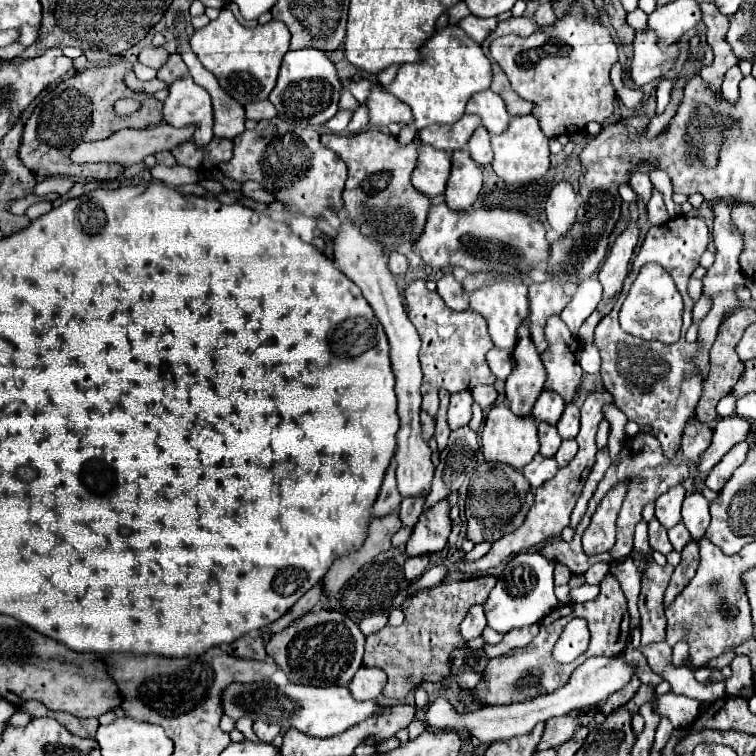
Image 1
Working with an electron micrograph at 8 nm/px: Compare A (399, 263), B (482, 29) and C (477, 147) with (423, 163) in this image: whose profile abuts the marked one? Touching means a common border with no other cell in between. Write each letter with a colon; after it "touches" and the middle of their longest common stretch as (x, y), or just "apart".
A: apart
B: apart
C: apart

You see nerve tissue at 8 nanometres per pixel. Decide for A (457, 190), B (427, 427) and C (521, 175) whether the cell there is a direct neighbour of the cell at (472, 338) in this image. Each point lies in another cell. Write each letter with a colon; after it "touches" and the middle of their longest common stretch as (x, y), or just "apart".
A: apart
B: touches (428, 413)
C: apart

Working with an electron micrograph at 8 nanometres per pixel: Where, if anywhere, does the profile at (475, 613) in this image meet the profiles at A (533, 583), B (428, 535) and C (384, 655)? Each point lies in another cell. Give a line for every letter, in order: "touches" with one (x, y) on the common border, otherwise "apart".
A: touches (484, 615)
B: apart
C: touches (462, 620)

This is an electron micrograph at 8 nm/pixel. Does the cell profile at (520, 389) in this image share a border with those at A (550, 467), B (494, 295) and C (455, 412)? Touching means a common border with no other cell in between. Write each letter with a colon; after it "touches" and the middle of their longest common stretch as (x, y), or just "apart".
A: apart
B: touches (517, 335)
C: apart

